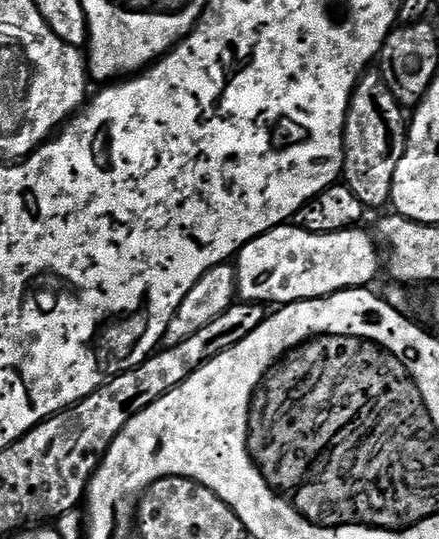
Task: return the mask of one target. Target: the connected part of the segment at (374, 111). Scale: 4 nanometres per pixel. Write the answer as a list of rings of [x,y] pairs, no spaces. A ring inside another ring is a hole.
[[[380,72],[365,73],[351,96],[345,121],[343,182],[370,211],[388,207],[393,196],[395,168],[403,160],[407,137],[407,118],[401,114],[404,114],[403,108],[391,96]]]

